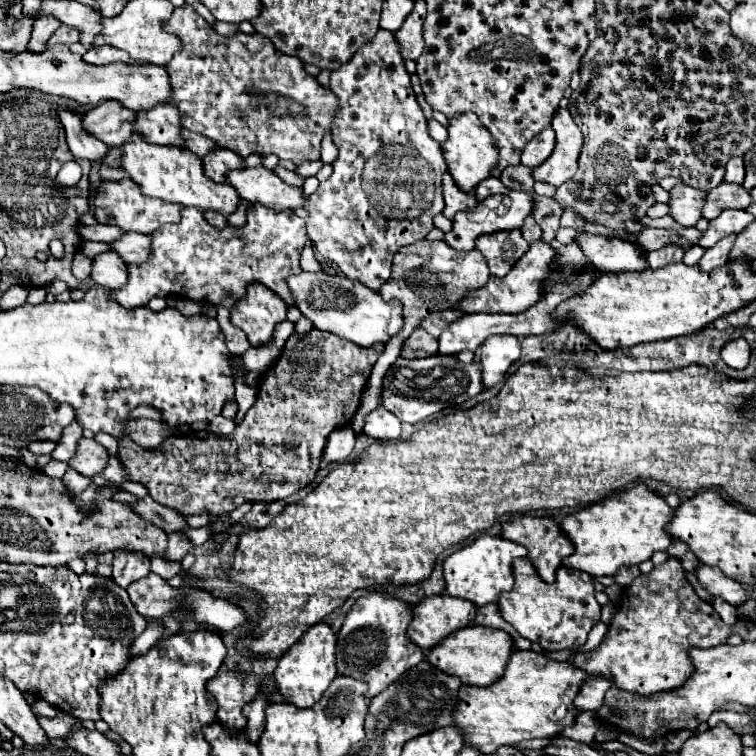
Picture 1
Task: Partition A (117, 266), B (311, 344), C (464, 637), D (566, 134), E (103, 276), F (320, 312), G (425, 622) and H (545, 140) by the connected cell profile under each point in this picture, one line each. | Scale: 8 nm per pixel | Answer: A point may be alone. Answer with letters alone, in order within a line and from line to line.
A E
B
C
D
F
G
H

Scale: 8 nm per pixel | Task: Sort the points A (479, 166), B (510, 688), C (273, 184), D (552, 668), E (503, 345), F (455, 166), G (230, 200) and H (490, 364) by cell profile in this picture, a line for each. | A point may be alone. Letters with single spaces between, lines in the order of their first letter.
A F
B D
C
E H
G

